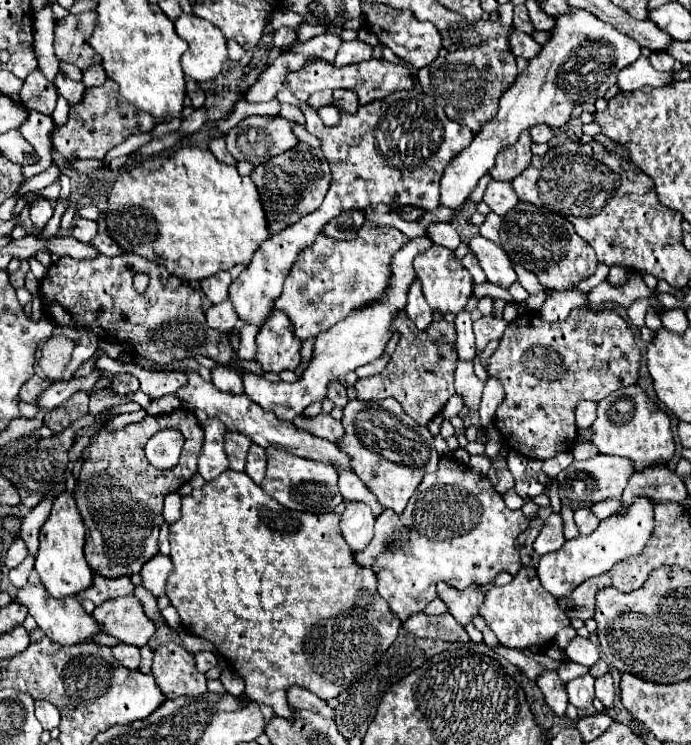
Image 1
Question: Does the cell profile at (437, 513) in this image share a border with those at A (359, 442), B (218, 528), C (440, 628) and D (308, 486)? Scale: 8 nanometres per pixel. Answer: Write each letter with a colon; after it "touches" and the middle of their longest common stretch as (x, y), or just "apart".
A: touches (413, 491)
B: touches (376, 585)
C: touches (412, 614)
D: apart

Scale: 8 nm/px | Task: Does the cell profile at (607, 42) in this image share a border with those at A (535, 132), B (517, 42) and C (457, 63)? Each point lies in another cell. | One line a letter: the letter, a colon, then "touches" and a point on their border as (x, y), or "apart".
A: touches (541, 124)
B: touches (536, 54)
C: touches (497, 105)

